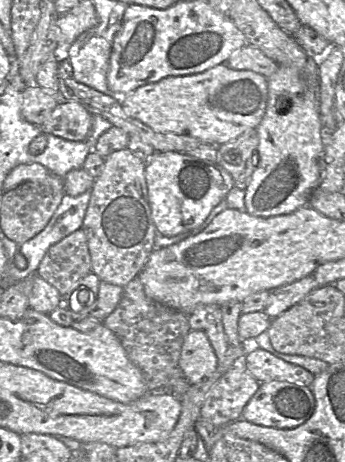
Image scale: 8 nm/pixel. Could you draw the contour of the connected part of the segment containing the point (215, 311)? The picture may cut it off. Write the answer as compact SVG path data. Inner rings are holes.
M213 304L198 306L188 315L188 323L191 330L200 330L206 334L217 360L225 356L229 344L224 333L219 306Z

